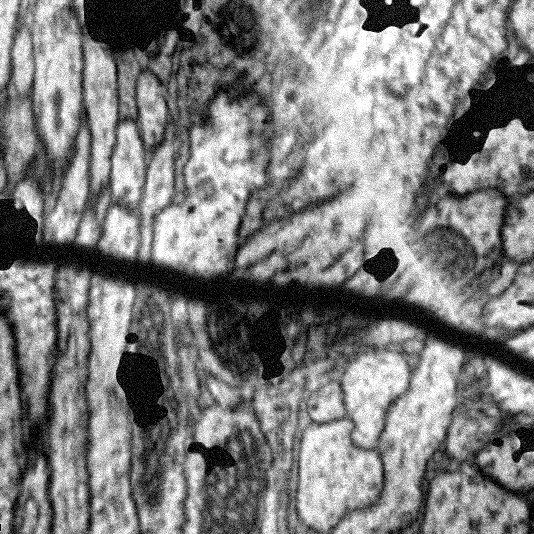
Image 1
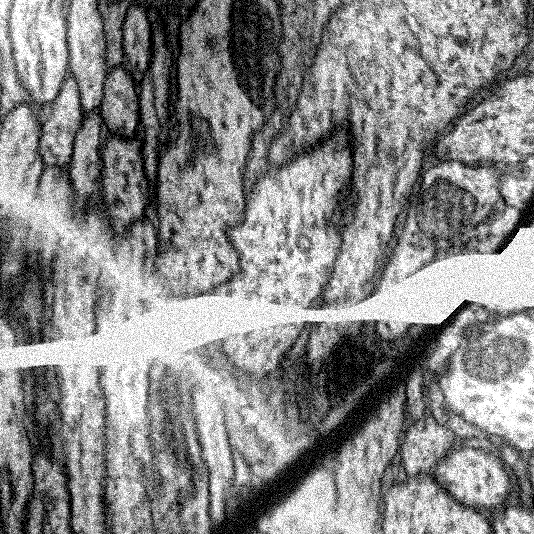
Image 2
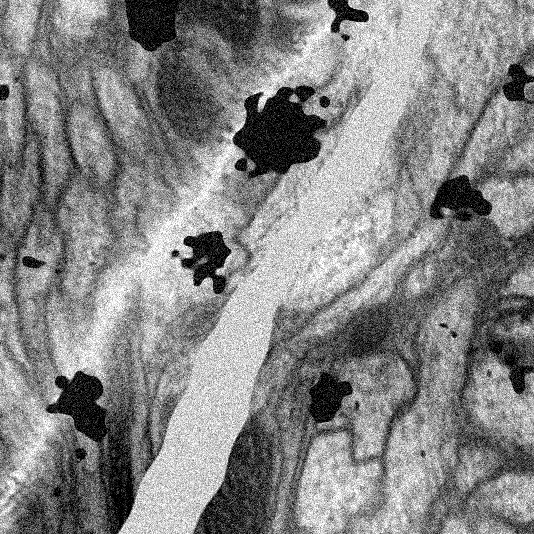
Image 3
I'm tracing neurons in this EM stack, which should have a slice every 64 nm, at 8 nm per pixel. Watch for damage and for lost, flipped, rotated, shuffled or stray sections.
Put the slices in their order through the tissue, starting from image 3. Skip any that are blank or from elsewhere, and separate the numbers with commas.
3, 1, 2

